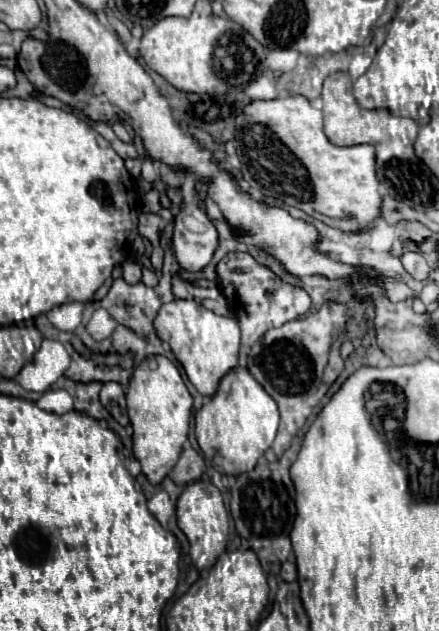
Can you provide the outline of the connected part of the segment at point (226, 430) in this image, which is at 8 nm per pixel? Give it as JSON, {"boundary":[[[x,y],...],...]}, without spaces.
{"boundary":[[[244,368],[228,372],[216,396],[196,414],[196,438],[210,464],[230,476],[254,470],[258,458],[272,446],[278,430],[278,406]]]}

